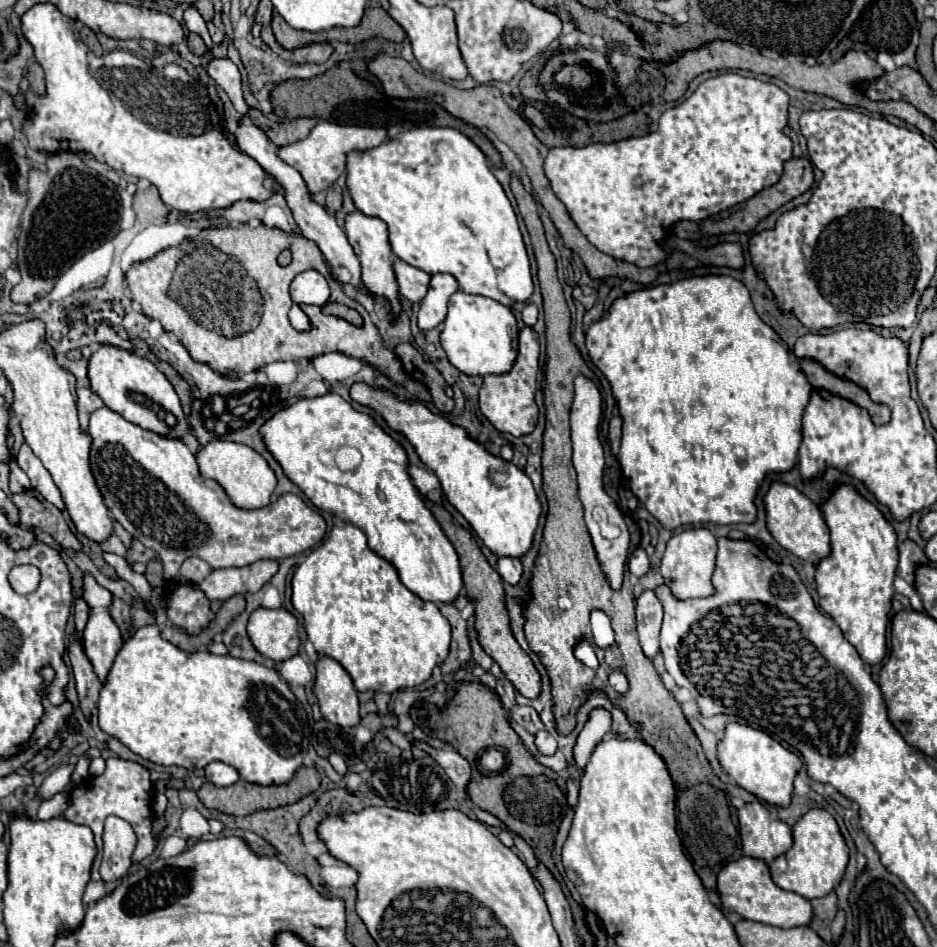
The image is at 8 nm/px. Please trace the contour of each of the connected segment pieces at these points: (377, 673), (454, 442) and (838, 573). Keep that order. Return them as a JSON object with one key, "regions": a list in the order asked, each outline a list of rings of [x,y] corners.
{"regions":[[[[350,523],[344,525],[344,527],[332,527],[328,539],[326,539],[320,547],[316,547],[314,553],[310,553],[310,555],[306,557],[306,561],[296,569],[296,573],[294,573],[294,577],[292,577],[292,605],[294,605],[294,609],[304,617],[304,627],[306,627],[308,639],[310,639],[310,643],[314,645],[316,653],[318,653],[318,655],[324,655],[324,657],[336,659],[336,661],[350,673],[350,677],[352,677],[352,681],[354,681],[354,685],[356,685],[356,689],[362,691],[362,693],[364,693],[364,691],[394,693],[394,691],[398,691],[398,689],[418,687],[418,685],[422,685],[424,681],[430,679],[434,667],[440,665],[440,663],[444,663],[446,657],[448,657],[448,653],[450,653],[450,633],[452,633],[452,631],[450,631],[448,619],[438,611],[438,607],[436,607],[434,603],[422,601],[422,599],[416,597],[412,591],[408,591],[408,589],[400,583],[396,569],[394,569],[386,559],[382,559],[380,555],[376,555],[376,553],[366,545],[366,535],[364,535],[358,527],[354,527],[354,525],[350,525]]],[[[354,383],[350,395],[354,401],[378,411],[394,431],[406,435],[406,439],[416,447],[422,463],[440,479],[446,499],[464,515],[492,553],[498,557],[520,559],[530,551],[542,505],[524,471],[502,457],[490,455],[482,445],[472,441],[462,427],[434,415],[422,403],[400,401],[394,393],[364,383]]],[[[850,485],[838,487],[822,505],[822,511],[830,527],[832,555],[816,565],[818,603],[838,623],[844,639],[854,645],[860,659],[866,665],[878,665],[886,655],[886,627],[894,597],[896,533],[882,513]]]]}

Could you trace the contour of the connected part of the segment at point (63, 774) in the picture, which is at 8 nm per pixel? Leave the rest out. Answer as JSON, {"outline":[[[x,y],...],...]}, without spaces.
{"outline":[[[66,763],[66,765],[60,765],[56,771],[52,771],[42,781],[42,785],[38,787],[40,801],[46,801],[46,799],[54,797],[56,793],[68,793],[72,789],[72,773],[74,773],[74,767],[76,765]]]}

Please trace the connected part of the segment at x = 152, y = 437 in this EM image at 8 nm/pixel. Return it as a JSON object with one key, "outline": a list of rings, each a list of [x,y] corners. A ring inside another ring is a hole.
{"outline":[[[102,407],[92,413],[88,433],[92,435],[92,451],[90,451],[90,467],[96,477],[96,483],[104,495],[106,505],[112,511],[112,517],[140,543],[154,549],[164,561],[164,577],[172,579],[178,575],[180,565],[188,557],[204,559],[212,569],[224,567],[246,567],[260,559],[286,559],[298,555],[306,549],[312,549],[322,541],[326,531],[324,517],[308,507],[298,495],[286,493],[276,503],[268,507],[244,511],[230,503],[224,489],[200,475],[196,457],[190,449],[178,439],[166,439],[152,431],[144,431],[142,427],[126,421],[122,415],[114,413],[108,407]]]}

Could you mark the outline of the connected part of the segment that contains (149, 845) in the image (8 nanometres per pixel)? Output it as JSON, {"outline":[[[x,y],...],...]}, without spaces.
{"outline":[[[108,757],[106,759],[106,771],[102,775],[90,777],[86,781],[78,783],[70,791],[70,805],[60,817],[68,819],[72,823],[78,823],[78,825],[88,825],[94,833],[96,847],[98,847],[98,855],[92,863],[90,883],[88,883],[86,893],[84,893],[84,905],[92,905],[106,895],[106,887],[100,879],[98,867],[100,867],[100,855],[102,855],[102,827],[104,827],[104,819],[108,815],[116,815],[116,817],[128,821],[132,827],[135,827],[137,843],[132,854],[133,864],[141,862],[154,851],[158,839],[152,833],[152,791],[154,791],[154,787],[150,783],[148,769],[144,769],[142,765],[138,765],[134,761],[124,761],[118,757]]]}

